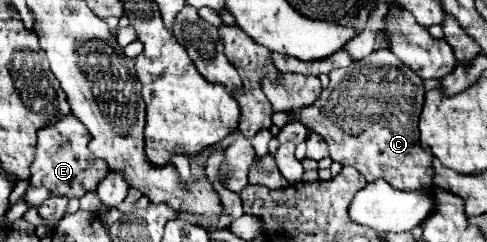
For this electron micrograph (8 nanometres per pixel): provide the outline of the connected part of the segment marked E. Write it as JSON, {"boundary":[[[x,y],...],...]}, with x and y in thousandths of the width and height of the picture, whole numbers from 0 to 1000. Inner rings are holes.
{"boundary":[[[146,471],[125,496],[125,512],[84,529],[76,562],[72,669],[64,686],[64,744],[51,802],[51,826],[64,851],[80,851],[101,810],[133,810],[133,818],[166,818],[179,793],[195,793],[199,760],[224,719],[216,669],[195,653],[179,612],[183,545],[179,529],[150,488]]]}

